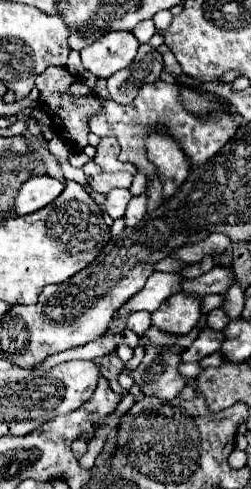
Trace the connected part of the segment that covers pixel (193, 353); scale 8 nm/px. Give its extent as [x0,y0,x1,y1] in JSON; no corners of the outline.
[182,329,222,361]

